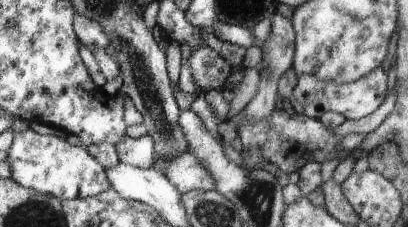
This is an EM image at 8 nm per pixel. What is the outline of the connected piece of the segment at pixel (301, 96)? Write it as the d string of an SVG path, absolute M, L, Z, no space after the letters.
M384 66L371 70L370 73L365 74L361 79L344 84L336 84L334 81L323 81L310 75L298 75L297 84L290 97L291 105L296 113L306 115L308 118L319 119L328 110L338 112L338 114L342 114L348 120L367 117L369 114L374 113L386 100L387 80L387 69Z

